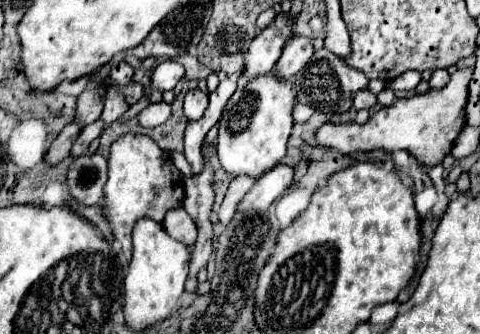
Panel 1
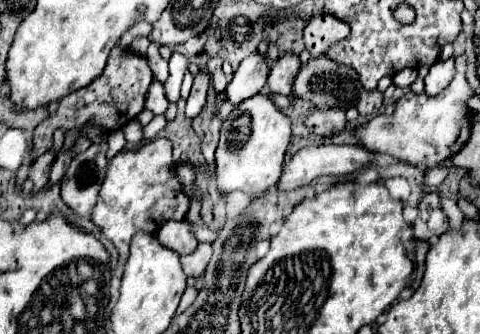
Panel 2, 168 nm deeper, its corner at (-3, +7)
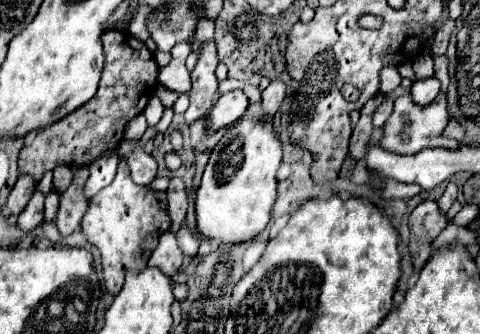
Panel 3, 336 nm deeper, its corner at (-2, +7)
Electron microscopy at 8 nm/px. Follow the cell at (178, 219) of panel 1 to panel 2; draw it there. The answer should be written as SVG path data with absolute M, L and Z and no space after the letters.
M166 220L166 224L162 224L162 228L158 230L158 240L168 246L174 248L178 254L190 254L192 250L196 250L198 240L194 236L194 232L190 230L190 224L186 220Z

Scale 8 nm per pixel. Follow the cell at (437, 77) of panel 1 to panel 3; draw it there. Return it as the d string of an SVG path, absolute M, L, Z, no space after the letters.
M427 78L427 80L415 80L411 86L411 98L417 106L427 106L435 100L439 94L441 84L437 78Z

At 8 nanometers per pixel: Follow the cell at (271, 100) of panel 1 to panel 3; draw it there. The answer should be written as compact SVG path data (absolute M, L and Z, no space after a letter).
M241 120L227 128L225 136L213 148L195 196L197 230L215 246L233 246L257 238L267 222L275 202L275 172L281 164L281 142L273 126L263 120Z

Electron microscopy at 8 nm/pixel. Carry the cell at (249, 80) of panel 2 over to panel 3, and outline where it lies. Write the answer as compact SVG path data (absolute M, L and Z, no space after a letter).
M241 90L221 94L207 116L207 134L233 126L245 114L247 106L249 106L249 100Z

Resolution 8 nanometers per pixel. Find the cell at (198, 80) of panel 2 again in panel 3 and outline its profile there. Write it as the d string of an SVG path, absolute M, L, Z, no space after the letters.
M207 40L201 44L199 48L199 60L197 66L191 72L191 80L193 80L193 88L189 92L191 96L191 106L185 112L185 122L191 124L199 118L205 118L213 106L213 96L217 94L217 76L215 76L215 68L219 64L219 56L217 56L217 46L215 40Z

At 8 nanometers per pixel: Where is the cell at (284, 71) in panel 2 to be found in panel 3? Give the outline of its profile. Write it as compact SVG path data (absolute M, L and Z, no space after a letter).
M273 80L261 94L261 106L263 106L261 120L265 120L265 122L271 120L277 114L283 98L285 98L285 84L279 80Z

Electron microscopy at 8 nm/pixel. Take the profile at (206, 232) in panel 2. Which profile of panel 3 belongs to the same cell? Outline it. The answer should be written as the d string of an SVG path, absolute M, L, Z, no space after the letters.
M183 224L183 228L177 232L177 244L187 256L195 256L197 248L199 248L199 236L191 234L187 224Z

